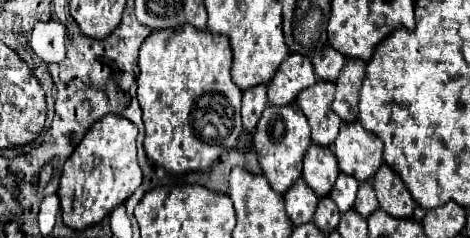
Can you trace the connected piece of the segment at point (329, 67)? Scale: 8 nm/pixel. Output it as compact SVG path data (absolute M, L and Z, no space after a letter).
M332 46L324 48L320 54L316 54L312 58L312 66L314 66L316 76L326 82L336 82L344 62L346 62L346 58L338 50L332 50Z

